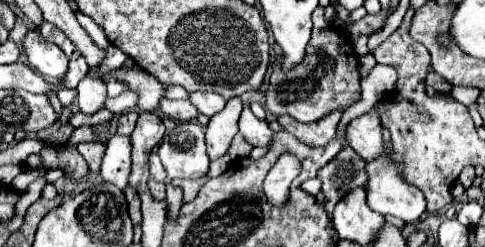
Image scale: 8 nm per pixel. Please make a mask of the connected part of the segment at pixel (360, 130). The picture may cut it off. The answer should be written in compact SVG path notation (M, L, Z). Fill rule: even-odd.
M371 109L369 113L353 119L347 127L347 143L361 155L367 163L375 161L383 153L383 135L379 111Z

